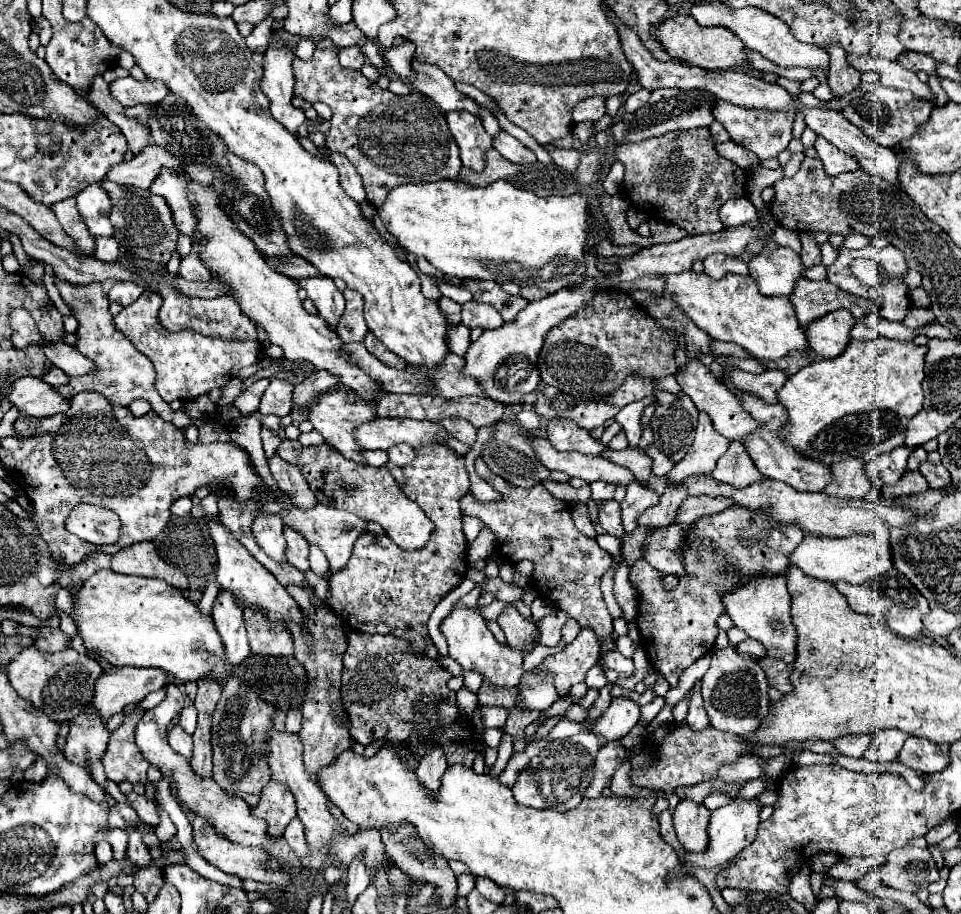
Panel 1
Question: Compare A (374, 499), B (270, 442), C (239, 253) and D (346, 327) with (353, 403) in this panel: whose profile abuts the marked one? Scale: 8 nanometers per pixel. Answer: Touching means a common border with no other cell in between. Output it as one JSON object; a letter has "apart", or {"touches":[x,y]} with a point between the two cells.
{"A":{"touches":[342,454]},"B":"apart","C":{"touches":[358,396]},"D":"apart"}

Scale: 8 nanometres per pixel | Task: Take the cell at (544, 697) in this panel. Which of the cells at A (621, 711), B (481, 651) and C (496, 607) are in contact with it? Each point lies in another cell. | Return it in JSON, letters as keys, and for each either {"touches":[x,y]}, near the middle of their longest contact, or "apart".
{"A":"apart","B":{"touches":[521,679]},"C":"apart"}

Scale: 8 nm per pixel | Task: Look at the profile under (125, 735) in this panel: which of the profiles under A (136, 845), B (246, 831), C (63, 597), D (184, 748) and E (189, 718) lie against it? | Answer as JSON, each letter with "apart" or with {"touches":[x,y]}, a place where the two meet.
{"A":"apart","B":{"touches":[136,741]},"C":"apart","D":"apart","E":"apart"}

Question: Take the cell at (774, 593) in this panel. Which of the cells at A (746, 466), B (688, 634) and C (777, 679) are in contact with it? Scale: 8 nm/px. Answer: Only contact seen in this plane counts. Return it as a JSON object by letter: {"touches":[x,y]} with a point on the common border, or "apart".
{"A":"apart","B":{"touches":[742,584]},"C":{"touches":[779,658]}}

